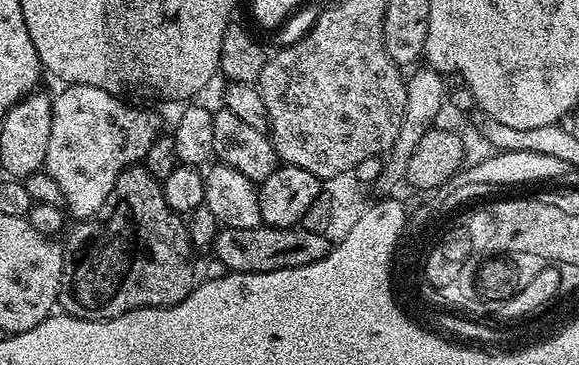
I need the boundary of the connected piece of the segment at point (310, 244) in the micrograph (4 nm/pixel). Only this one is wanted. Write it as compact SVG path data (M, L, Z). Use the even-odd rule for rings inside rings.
M302 225L233 230L222 228L215 236L213 252L230 272L276 272L277 269L300 268L328 255L331 241L323 233L309 231Z

